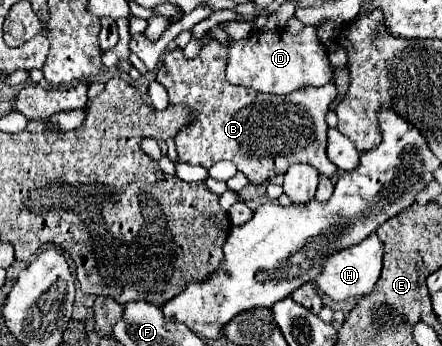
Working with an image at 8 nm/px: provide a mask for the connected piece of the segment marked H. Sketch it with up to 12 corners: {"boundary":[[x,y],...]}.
{"boundary":[[372,233],[330,255],[318,289],[334,301],[362,299],[382,271]]}

